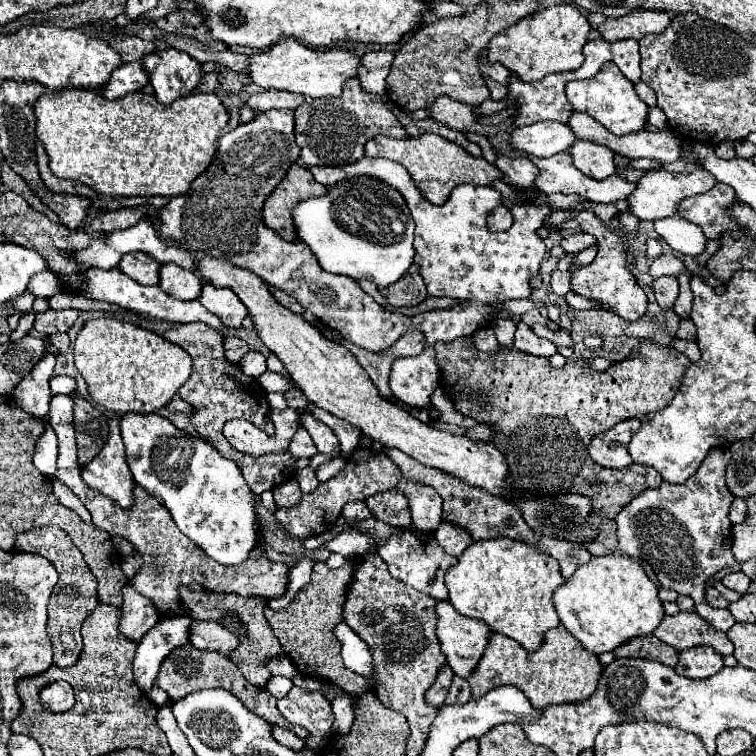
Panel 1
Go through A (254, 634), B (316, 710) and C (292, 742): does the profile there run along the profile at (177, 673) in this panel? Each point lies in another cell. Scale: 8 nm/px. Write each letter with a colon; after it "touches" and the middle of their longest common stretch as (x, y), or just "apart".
A: touches (243, 675)
B: touches (291, 721)
C: touches (289, 729)

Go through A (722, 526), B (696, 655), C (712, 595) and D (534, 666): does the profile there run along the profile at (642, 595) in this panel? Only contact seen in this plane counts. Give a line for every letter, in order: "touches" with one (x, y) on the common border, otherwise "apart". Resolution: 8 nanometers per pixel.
A: touches (630, 556)
B: apart
C: apart
D: touches (578, 639)

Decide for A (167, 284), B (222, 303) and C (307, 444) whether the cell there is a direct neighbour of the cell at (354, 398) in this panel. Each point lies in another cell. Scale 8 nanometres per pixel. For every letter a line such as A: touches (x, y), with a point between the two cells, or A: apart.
A: touches (198, 275)
B: touches (232, 291)
C: apart

